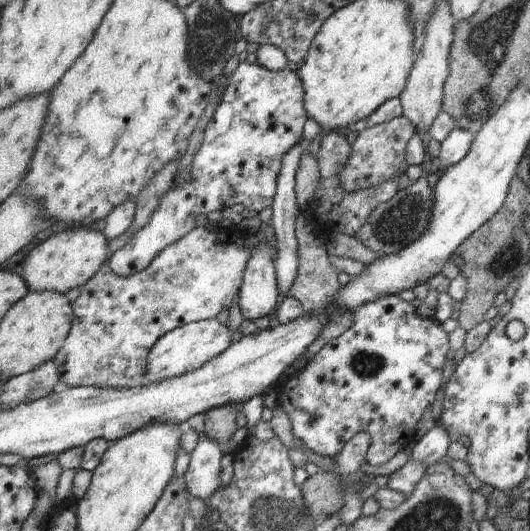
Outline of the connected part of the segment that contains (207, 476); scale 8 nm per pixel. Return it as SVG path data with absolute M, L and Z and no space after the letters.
M201 436L198 445L190 453L188 471L184 482L189 491L200 500L210 497L221 487L221 462L223 453L217 442Z

